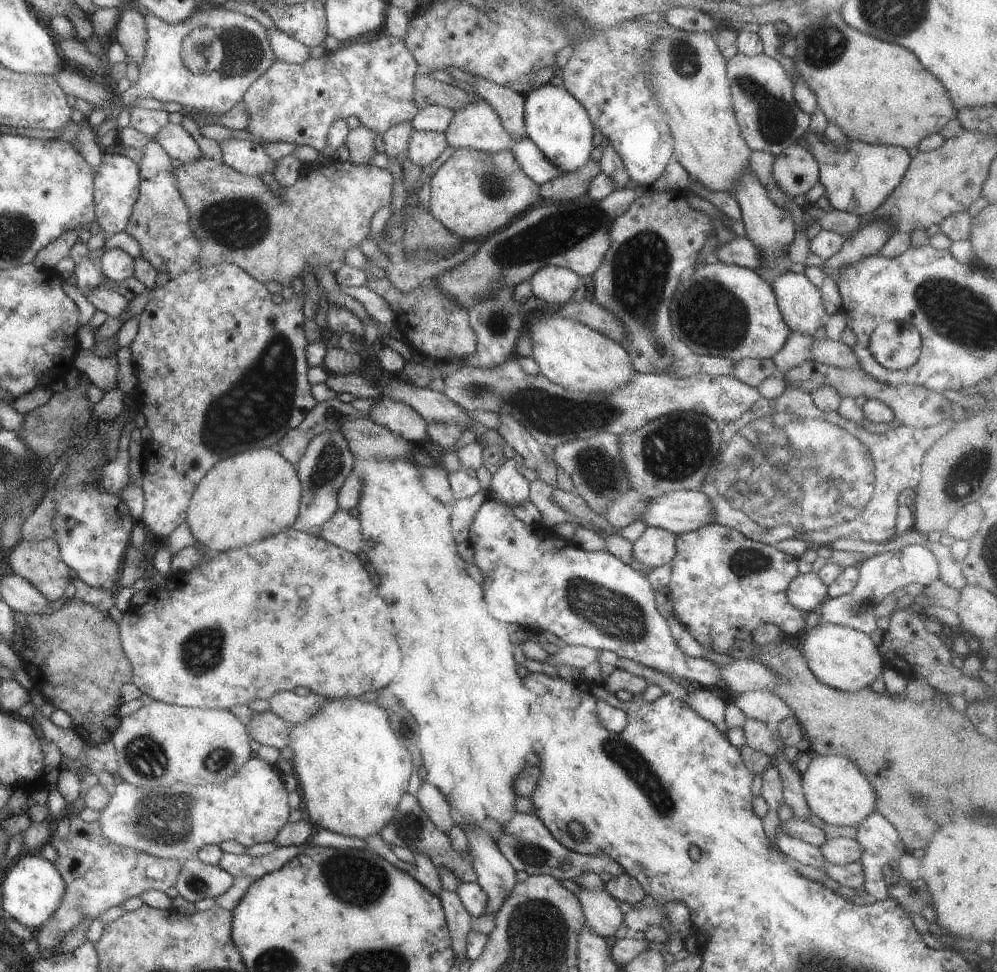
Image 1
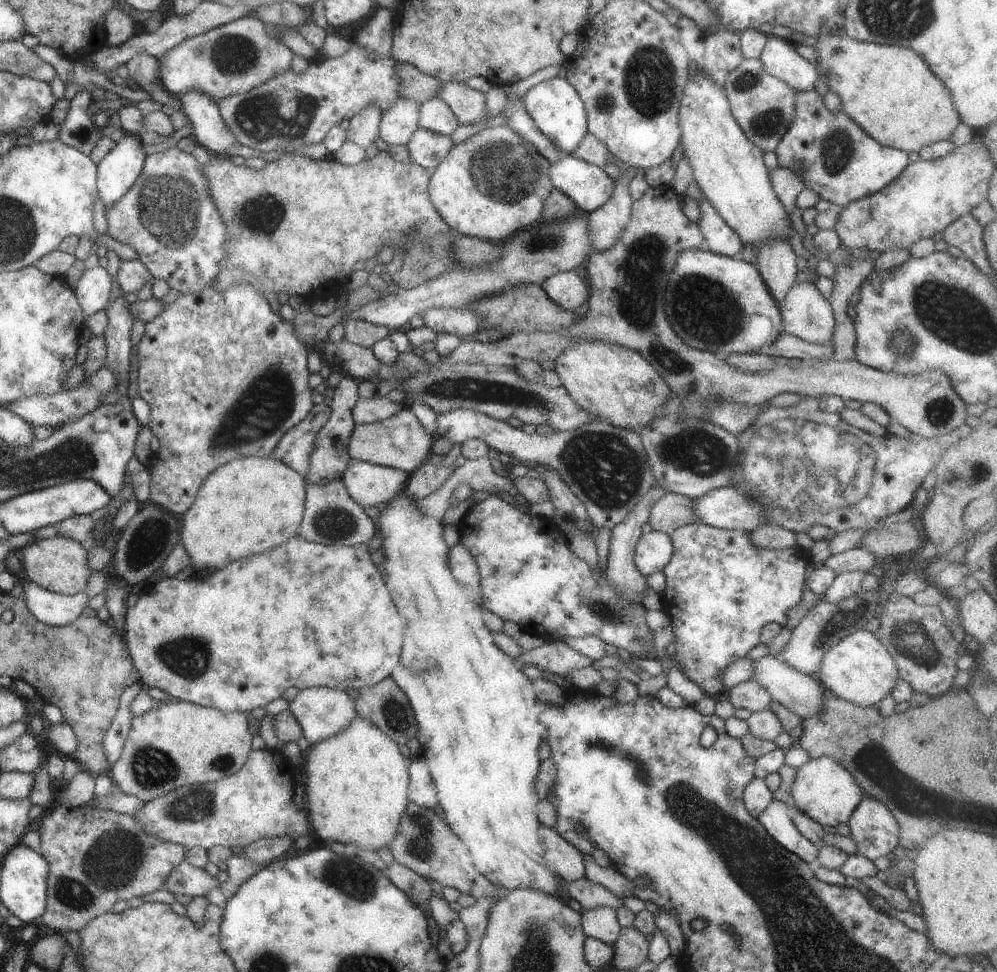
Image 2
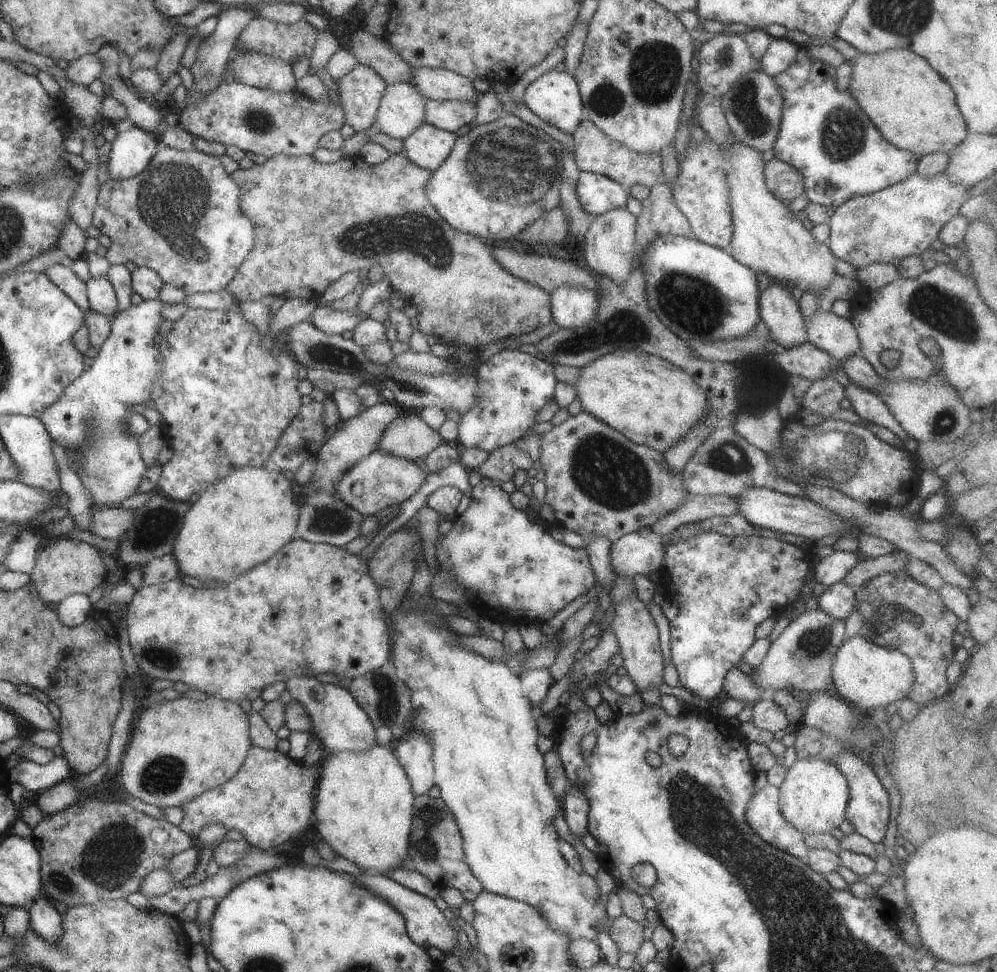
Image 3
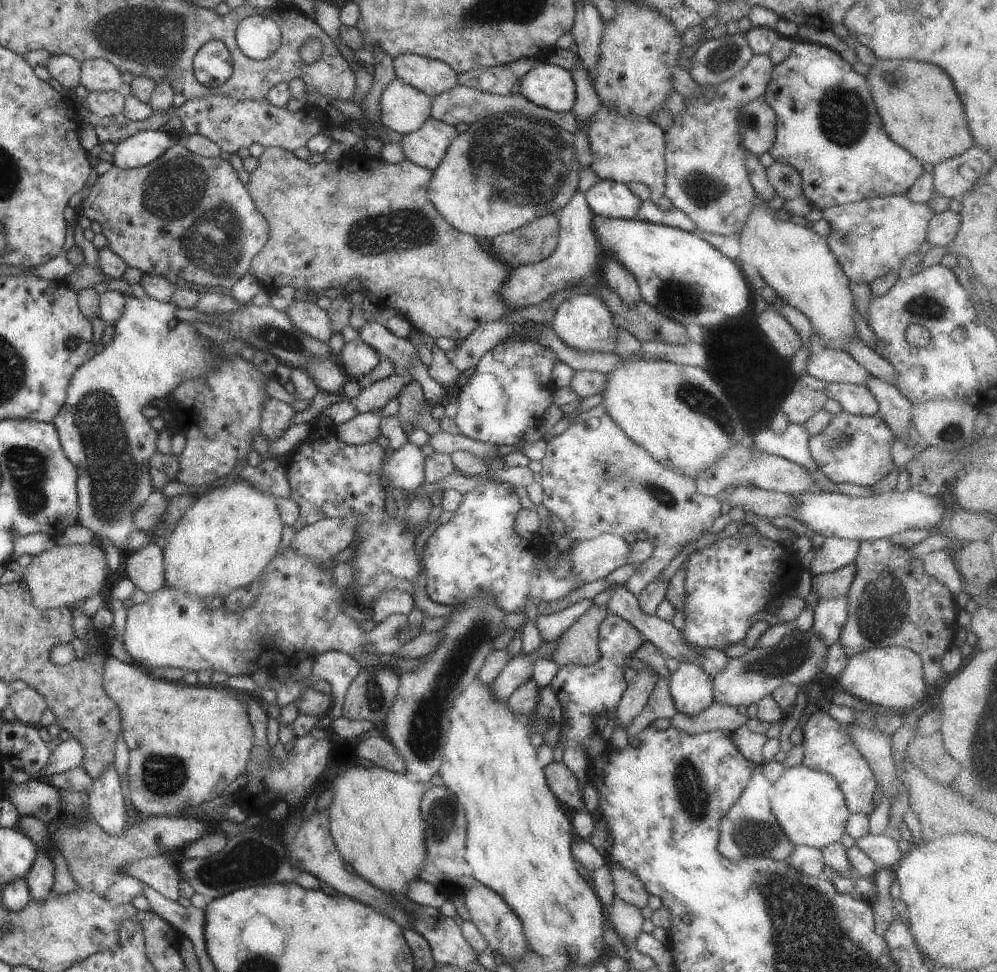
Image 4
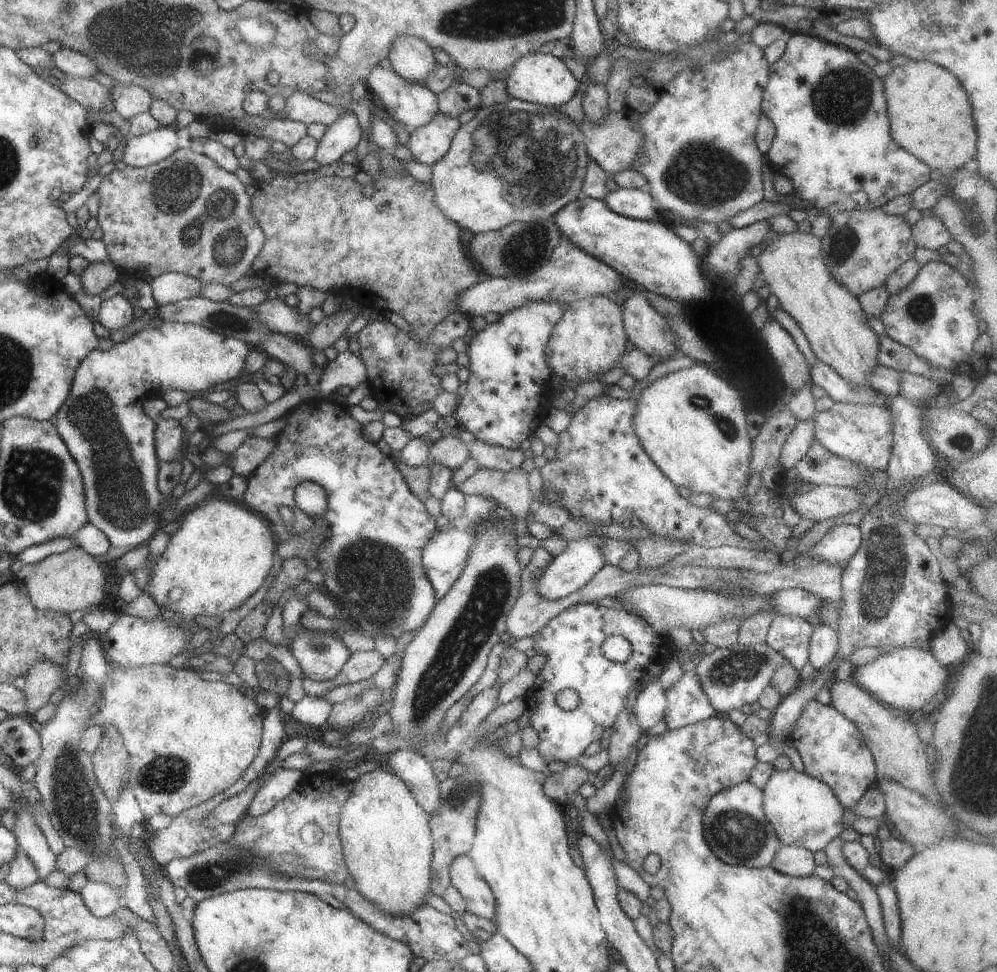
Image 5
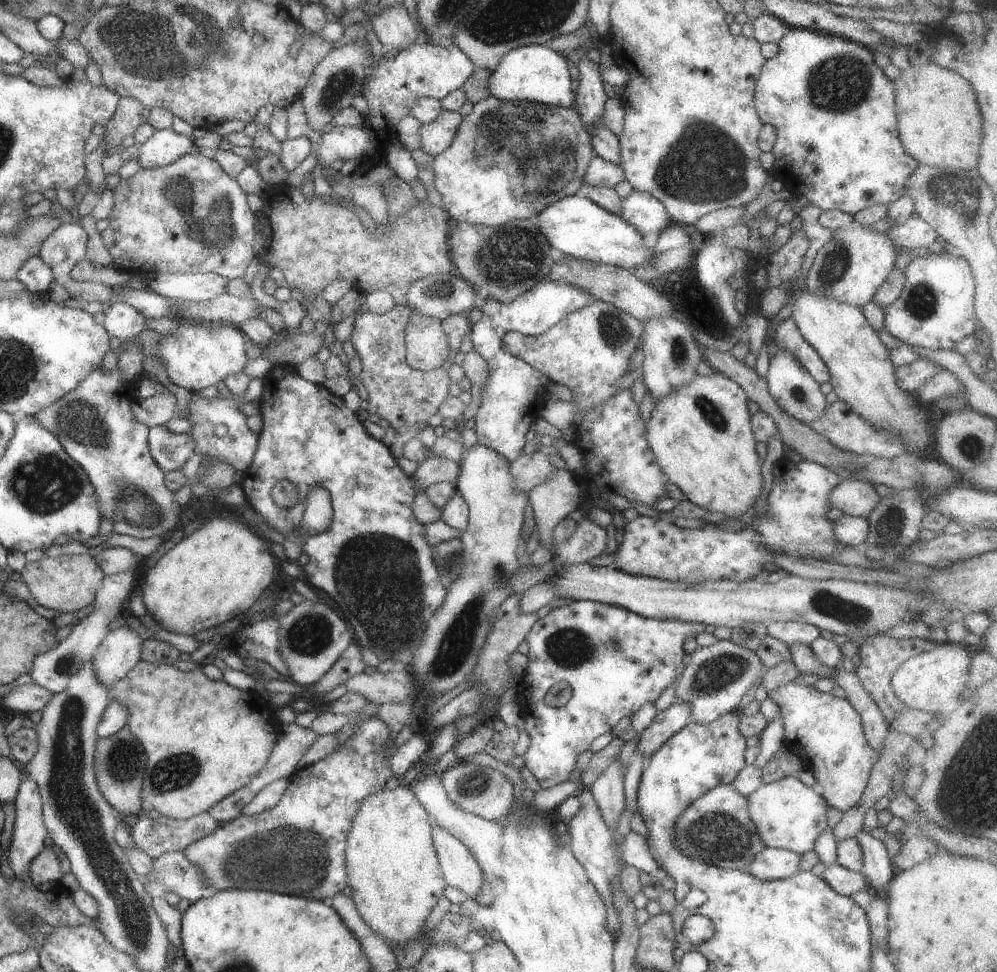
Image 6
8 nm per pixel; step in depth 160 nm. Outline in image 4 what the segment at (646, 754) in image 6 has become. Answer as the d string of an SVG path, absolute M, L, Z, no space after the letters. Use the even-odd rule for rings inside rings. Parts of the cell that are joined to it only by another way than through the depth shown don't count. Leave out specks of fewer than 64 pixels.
M691 661L678 663L667 690L676 712L685 716L696 715L713 702L711 677Z

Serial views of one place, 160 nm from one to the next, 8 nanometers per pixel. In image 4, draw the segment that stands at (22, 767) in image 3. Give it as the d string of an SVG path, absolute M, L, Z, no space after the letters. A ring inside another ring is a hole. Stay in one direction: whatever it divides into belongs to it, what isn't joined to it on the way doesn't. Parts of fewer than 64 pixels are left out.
M70 737L56 746L52 746L50 753L44 768L35 777L48 777L79 767L84 755L84 748L83 745Z

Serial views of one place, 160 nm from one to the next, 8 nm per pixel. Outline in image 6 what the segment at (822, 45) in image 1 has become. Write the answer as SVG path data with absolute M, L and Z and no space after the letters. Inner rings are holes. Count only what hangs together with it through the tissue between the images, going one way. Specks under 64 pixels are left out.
M908 65L899 71L894 82L894 103L896 110L896 131L903 150L915 162L930 167L938 167L951 173L972 175L973 166L979 156L979 140L981 140L981 116L977 110L975 94L971 86L956 72L936 65Z

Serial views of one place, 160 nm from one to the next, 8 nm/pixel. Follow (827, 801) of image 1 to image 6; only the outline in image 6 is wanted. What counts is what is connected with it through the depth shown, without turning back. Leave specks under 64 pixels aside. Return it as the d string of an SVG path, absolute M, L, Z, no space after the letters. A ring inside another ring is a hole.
M794 774L770 783L761 783L747 798L749 822L765 847L777 847L799 855L811 851L815 840L827 828L827 804L824 798L805 786Z

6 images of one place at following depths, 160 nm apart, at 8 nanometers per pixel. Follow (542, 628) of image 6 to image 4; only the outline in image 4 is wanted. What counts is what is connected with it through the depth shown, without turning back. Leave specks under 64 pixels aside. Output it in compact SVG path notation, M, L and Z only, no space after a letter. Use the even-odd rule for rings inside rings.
M608 614L599 623L597 631L598 657L588 665L566 664L558 667L548 686L555 694L559 708L565 716L564 725L560 734L564 738L563 755L561 765L566 771L580 782L580 790L588 776L588 756L584 751L584 742L595 731L593 728L593 716L606 717L608 712L614 710L626 687L623 681L623 672L634 653L644 641L640 632L631 626L626 620L617 615Z

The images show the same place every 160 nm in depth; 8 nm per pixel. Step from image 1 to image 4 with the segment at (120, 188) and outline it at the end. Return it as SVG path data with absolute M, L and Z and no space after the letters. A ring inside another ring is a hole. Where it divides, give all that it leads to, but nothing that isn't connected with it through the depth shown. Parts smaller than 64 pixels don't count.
M144 128L115 145L112 164L122 169L149 164L177 142L178 135L165 128Z

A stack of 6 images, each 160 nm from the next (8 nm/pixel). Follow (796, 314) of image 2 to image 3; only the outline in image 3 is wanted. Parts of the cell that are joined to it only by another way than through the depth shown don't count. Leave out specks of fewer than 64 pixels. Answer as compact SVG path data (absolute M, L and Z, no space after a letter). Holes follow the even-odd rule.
M830 310L820 311L804 320L806 341L838 361L860 355L856 332L849 320L835 316Z

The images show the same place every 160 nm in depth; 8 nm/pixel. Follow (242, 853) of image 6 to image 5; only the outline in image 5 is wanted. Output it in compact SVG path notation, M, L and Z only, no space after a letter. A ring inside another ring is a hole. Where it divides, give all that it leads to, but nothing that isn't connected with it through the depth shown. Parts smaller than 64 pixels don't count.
M317 772L304 775L299 786L268 812L260 816L244 814L235 825L231 842L251 850L267 868L285 876L321 880L341 884L348 873L338 838L339 808L349 795L349 783L339 784Z

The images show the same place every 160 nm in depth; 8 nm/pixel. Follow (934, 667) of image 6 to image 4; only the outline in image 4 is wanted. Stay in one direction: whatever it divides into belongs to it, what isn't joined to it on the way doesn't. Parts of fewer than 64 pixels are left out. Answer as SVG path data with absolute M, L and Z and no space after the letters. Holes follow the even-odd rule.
M903 647L867 649L847 657L844 667L838 672L837 684L843 692L869 706L881 711L901 710L906 713L927 698L928 689L921 659Z

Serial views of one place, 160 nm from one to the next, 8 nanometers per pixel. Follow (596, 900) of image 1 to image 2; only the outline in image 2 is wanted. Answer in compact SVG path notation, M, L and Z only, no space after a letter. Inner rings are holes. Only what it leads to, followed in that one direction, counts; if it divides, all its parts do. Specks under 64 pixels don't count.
M597 906L581 912L581 931L587 938L614 945L621 928L617 923L617 912L609 906Z

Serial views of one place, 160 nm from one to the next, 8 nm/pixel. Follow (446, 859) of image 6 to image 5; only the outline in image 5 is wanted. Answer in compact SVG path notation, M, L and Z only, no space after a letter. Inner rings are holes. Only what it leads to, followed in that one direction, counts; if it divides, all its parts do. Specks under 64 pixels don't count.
M466 855L457 856L449 864L449 883L461 895L466 912L490 922L495 920L493 894Z

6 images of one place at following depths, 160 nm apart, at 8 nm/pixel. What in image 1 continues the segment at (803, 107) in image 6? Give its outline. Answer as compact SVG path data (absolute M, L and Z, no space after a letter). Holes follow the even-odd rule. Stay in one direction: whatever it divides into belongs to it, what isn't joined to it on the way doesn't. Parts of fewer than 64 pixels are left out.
M819 134L802 135L797 145L812 154L818 165L818 182L823 186L824 196L829 201L830 209L849 212L859 217L866 217L874 213L885 202L885 198L899 185L905 170L907 170L912 157L905 148L893 145L871 145L857 140L850 140L845 146L831 146L821 140Z

